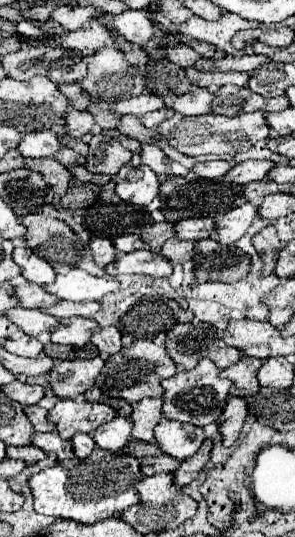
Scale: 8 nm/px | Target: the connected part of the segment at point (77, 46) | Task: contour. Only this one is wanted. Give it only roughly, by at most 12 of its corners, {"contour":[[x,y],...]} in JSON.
{"contour":[[97,19],[77,31],[63,33],[57,45],[83,57],[111,41]]}

